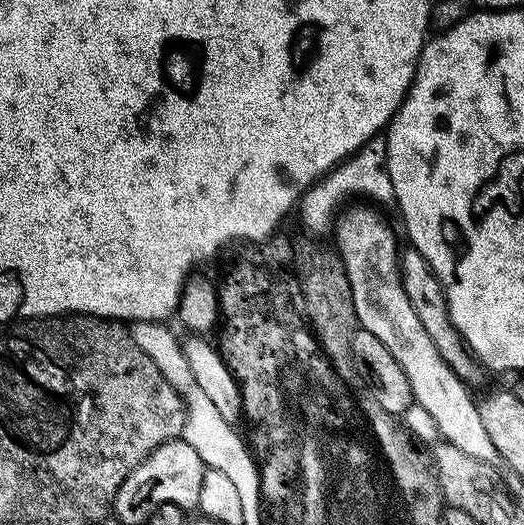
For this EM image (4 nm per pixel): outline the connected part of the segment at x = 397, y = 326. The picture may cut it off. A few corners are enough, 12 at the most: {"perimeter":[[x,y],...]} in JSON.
{"perimeter":[[365,203],[335,222],[358,326],[395,355],[444,440],[496,462],[470,386],[401,282],[392,227]]}

